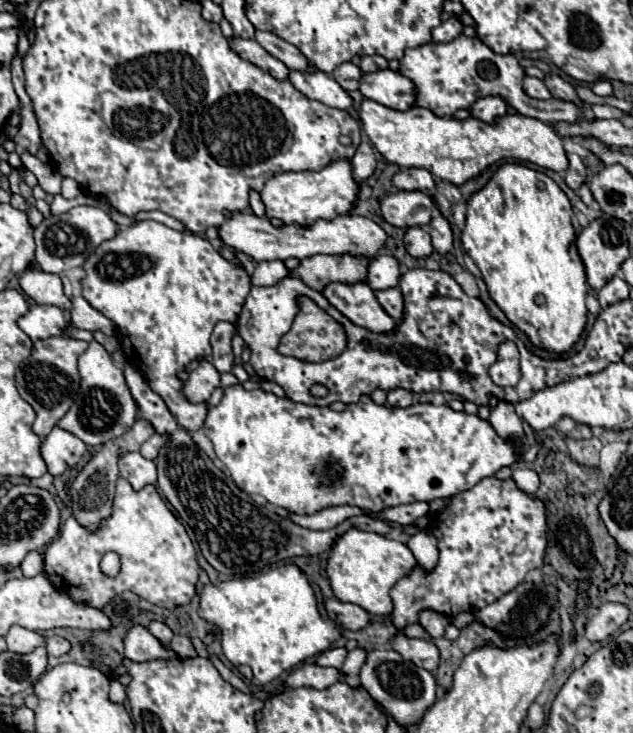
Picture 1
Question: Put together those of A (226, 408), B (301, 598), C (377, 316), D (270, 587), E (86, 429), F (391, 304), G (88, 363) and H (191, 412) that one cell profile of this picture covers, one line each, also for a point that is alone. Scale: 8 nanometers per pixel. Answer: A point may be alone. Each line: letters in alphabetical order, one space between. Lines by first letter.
A
B D
C
E G
F
H

